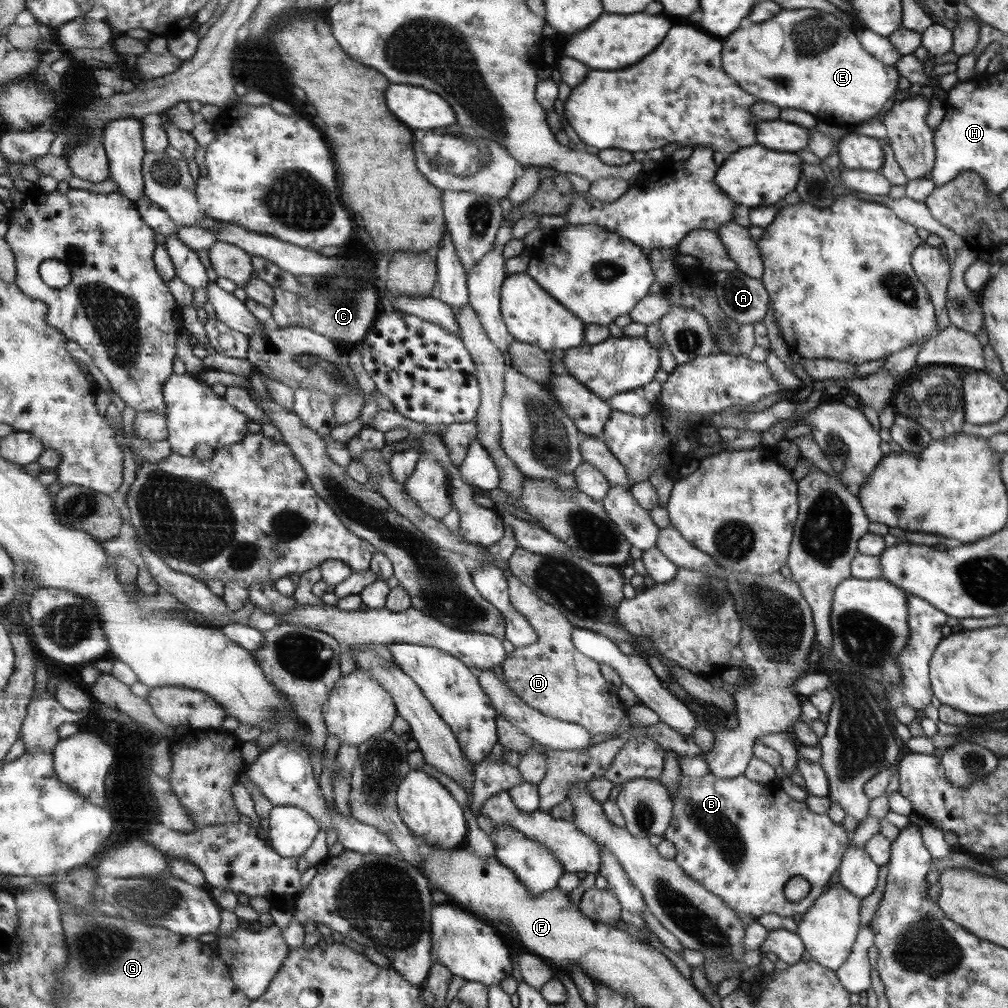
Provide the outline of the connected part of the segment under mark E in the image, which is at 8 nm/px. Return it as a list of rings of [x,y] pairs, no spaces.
[[[814,8],[780,9],[776,16],[767,20],[767,25],[745,23],[723,38],[723,68],[744,91],[757,100],[775,104],[780,109],[804,110],[816,117],[818,122],[833,127],[867,128],[870,116],[878,115],[884,104],[896,94],[900,74],[896,66],[886,66],[872,56],[858,39],[859,36],[834,14]]]

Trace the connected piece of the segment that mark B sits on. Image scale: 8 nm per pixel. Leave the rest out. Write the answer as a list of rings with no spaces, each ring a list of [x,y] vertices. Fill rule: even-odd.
[[[710,773],[700,778],[682,775],[678,788],[677,793],[669,791],[673,819],[663,836],[676,847],[677,853],[673,859],[693,879],[720,895],[737,913],[752,914],[755,920],[768,913],[787,917],[804,914],[822,894],[824,886],[840,866],[844,850],[847,850],[851,840],[842,824],[832,822],[827,814],[811,811],[806,802],[790,798],[777,781],[762,784],[744,775],[716,778]],[[798,875],[810,883],[811,889],[807,896],[793,902],[784,897],[784,885],[789,878]]]

